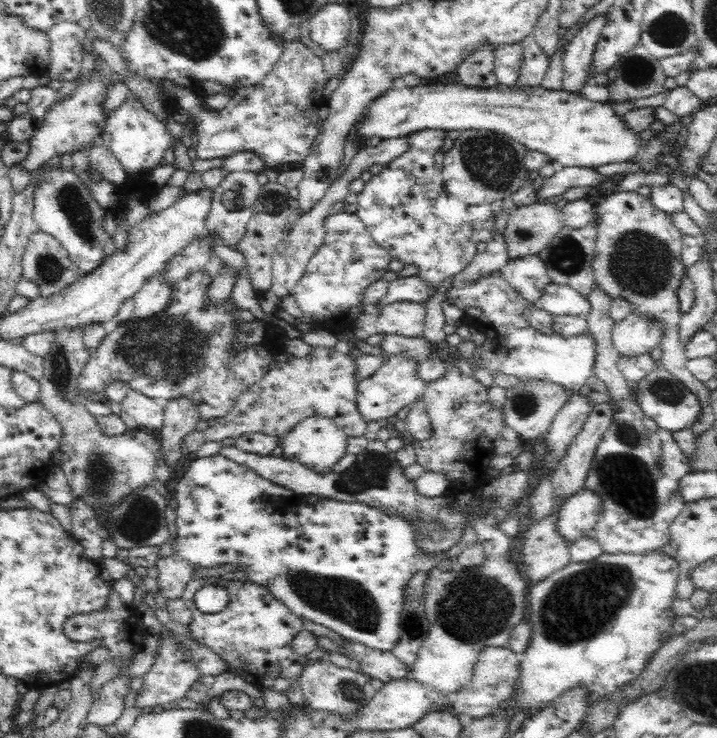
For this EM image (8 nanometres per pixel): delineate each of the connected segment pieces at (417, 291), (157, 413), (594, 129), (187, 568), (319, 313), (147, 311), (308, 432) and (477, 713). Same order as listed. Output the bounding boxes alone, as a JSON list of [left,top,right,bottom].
[[379,276,434,305],[120,390,164,430],[349,82,639,168],[157,554,194,599],[291,212,391,337],[133,272,172,321],[279,416,349,474],[452,647,519,718]]

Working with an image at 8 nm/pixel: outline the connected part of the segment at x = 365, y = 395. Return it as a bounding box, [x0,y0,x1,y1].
[357,353,428,422]

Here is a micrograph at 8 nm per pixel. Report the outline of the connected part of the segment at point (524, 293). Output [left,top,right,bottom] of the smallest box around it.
[499,254,551,303]

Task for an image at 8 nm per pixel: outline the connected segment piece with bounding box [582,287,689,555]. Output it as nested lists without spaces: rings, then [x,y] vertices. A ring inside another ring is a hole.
[[[598,289],[590,294],[590,312],[587,316],[587,334],[592,339],[594,360],[591,376],[600,380],[608,393],[608,405],[613,406],[611,423],[606,432],[600,437],[596,450],[593,452],[592,464],[584,477],[582,489],[592,492],[600,501],[601,511],[595,522],[596,542],[606,554],[648,554],[661,552],[663,546],[669,544],[671,522],[684,510],[688,502],[684,501],[680,493],[680,480],[689,472],[689,460],[684,451],[678,446],[670,431],[662,431],[660,427],[648,418],[633,400],[628,382],[618,370],[619,356],[612,348],[611,334],[614,321],[610,319],[610,299]]]

